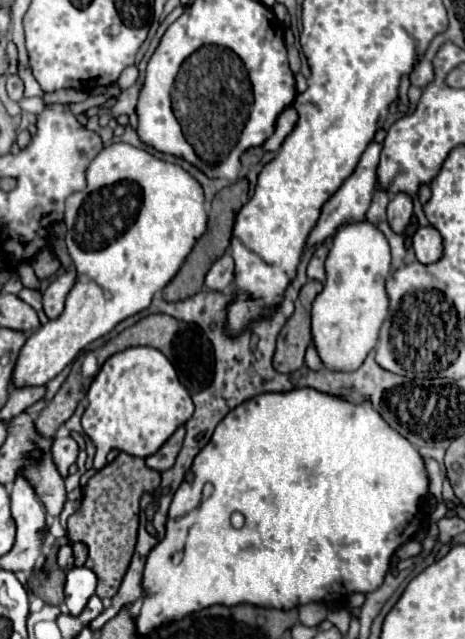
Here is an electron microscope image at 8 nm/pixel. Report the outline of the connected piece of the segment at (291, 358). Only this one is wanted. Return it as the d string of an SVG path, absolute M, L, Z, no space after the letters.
M309 280L295 300L295 312L283 326L277 338L277 350L273 358L273 366L277 372L295 372L303 366L303 356L307 346L311 344L311 302L319 294L321 284L317 280Z

